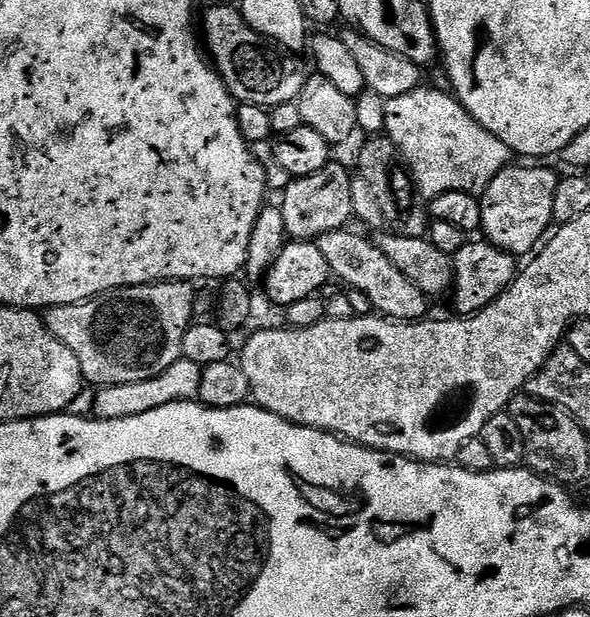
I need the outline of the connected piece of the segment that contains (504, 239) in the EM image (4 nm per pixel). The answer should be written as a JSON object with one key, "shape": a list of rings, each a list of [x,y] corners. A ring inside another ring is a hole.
{"shape":[[[543,165],[515,166],[503,167],[481,193],[481,235],[486,242],[502,251],[522,257],[530,256],[552,230],[553,193],[557,193],[560,176],[554,175],[547,167],[539,167]]]}

